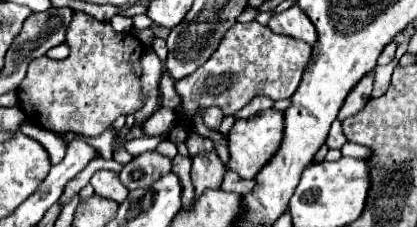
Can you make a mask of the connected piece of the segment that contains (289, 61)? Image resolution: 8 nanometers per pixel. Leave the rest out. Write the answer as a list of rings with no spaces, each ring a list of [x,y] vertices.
[[[256,20],[248,24],[236,22],[226,32],[226,40],[220,42],[218,50],[208,58],[208,62],[176,82],[174,90],[182,100],[180,110],[176,110],[178,126],[190,130],[196,116],[212,106],[220,106],[226,116],[236,114],[256,94],[280,100],[290,98],[296,92],[296,86],[300,86],[300,78],[304,76],[310,54],[312,48],[306,42],[290,36],[278,36]]]

